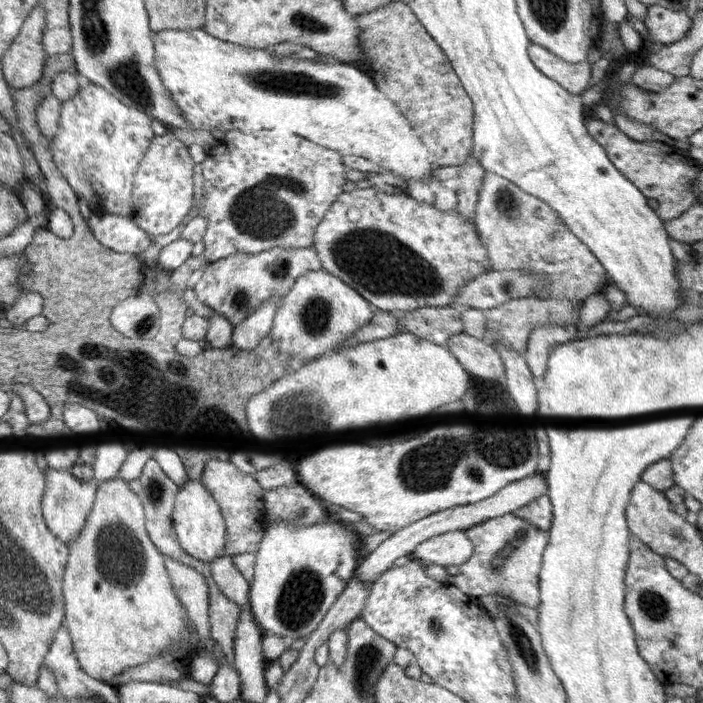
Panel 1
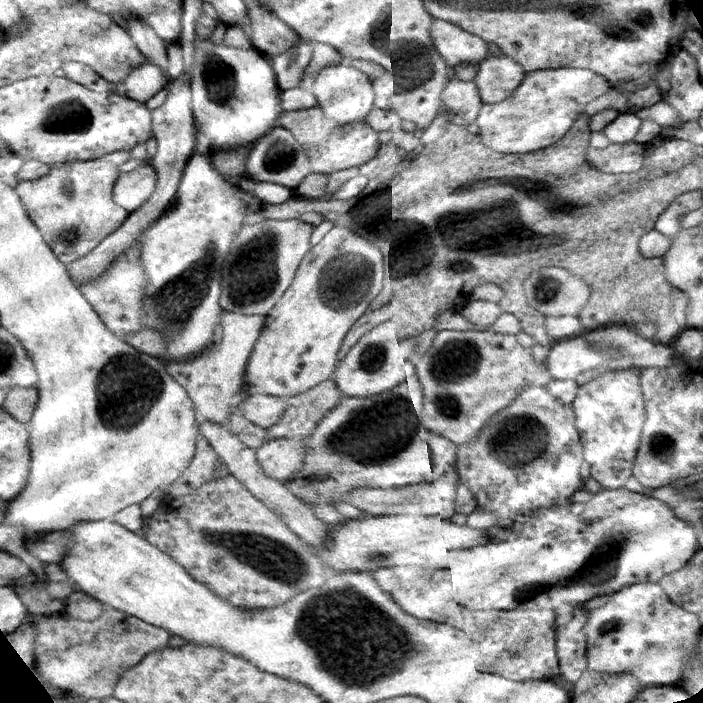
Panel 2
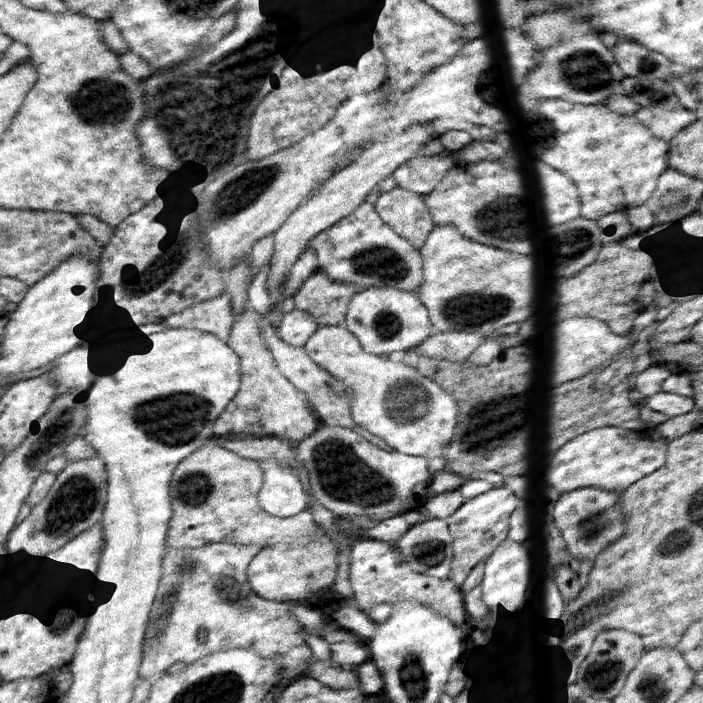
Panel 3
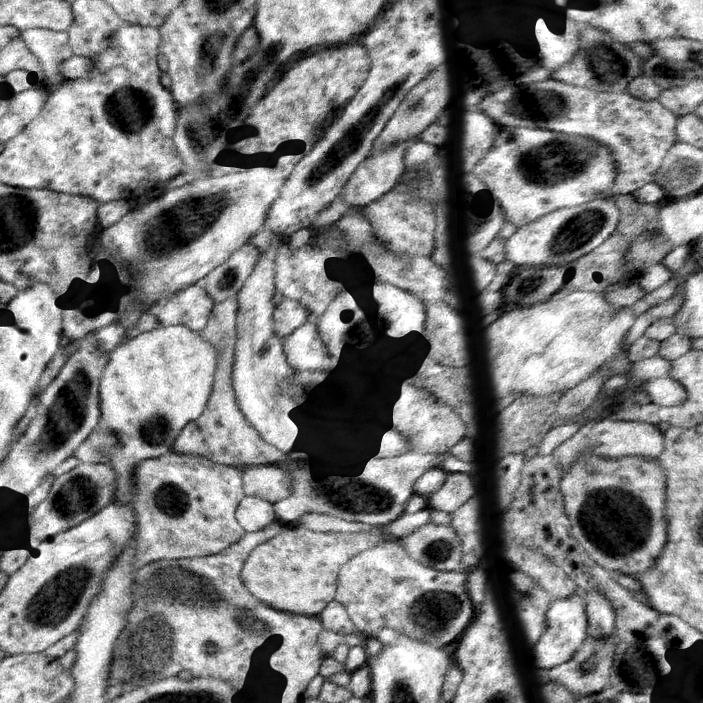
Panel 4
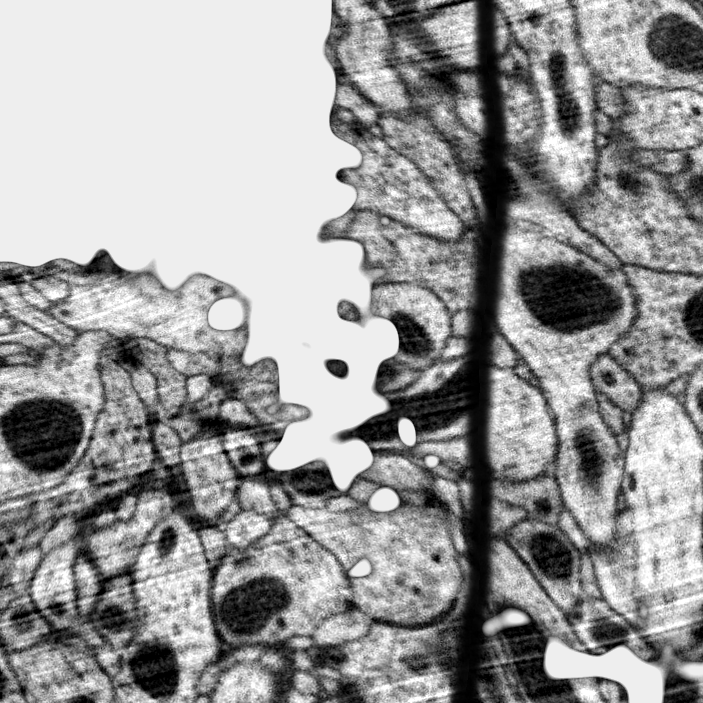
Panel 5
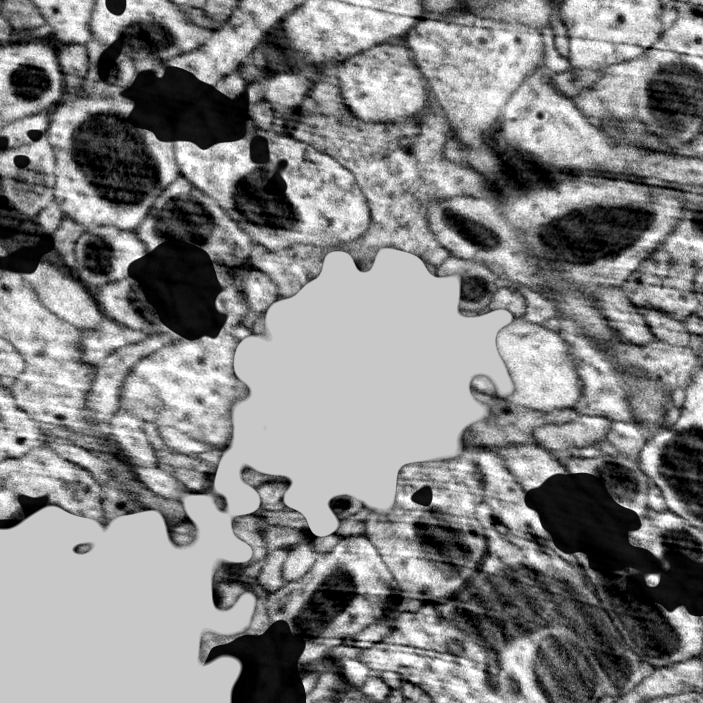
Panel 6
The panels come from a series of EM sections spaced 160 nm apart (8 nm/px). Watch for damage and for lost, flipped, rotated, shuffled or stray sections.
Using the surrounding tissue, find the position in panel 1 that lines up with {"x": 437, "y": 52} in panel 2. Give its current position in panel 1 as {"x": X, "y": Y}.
{"x": 88, "y": 539}

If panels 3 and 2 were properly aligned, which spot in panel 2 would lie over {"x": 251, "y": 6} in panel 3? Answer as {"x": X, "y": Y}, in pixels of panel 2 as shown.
{"x": 461, "y": 700}

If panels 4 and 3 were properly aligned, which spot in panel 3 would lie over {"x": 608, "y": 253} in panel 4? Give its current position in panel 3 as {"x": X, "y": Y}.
{"x": 590, "y": 283}

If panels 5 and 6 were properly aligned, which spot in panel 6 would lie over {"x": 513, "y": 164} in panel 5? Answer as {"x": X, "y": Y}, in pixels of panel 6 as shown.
{"x": 483, "y": 114}

